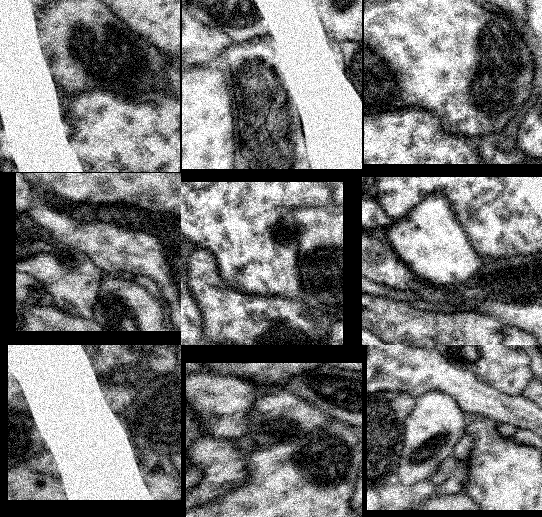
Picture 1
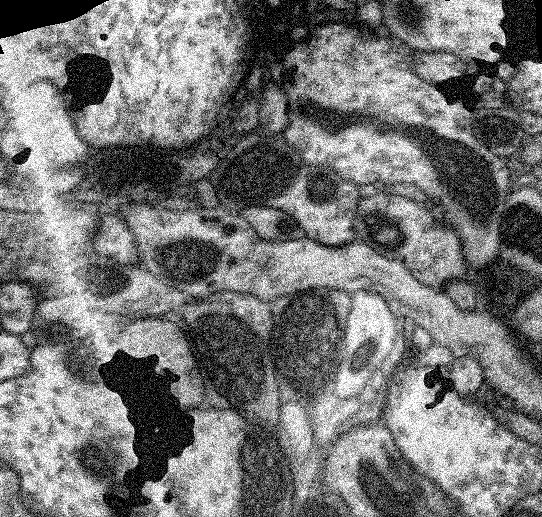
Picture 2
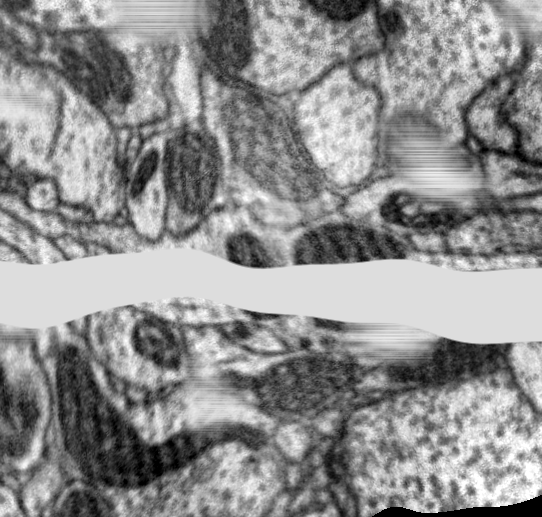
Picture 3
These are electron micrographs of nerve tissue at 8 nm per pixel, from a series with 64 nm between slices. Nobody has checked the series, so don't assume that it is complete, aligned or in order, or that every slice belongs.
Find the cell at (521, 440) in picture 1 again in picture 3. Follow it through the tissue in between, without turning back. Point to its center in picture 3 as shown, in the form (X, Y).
(73, 213)

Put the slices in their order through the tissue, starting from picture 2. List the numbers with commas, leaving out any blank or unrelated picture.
2, 1, 3

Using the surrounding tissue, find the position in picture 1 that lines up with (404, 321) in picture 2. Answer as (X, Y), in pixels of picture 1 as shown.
(476, 418)

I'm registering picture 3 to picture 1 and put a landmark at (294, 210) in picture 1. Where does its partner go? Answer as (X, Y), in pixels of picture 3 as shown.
(381, 45)

